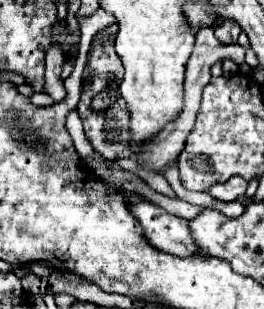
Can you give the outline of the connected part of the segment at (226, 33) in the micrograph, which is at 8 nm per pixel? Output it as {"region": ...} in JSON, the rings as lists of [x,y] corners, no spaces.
{"region":[[[223,20],[217,28],[215,28],[215,36],[221,42],[237,42],[237,36],[241,34],[241,26],[235,20]]]}

